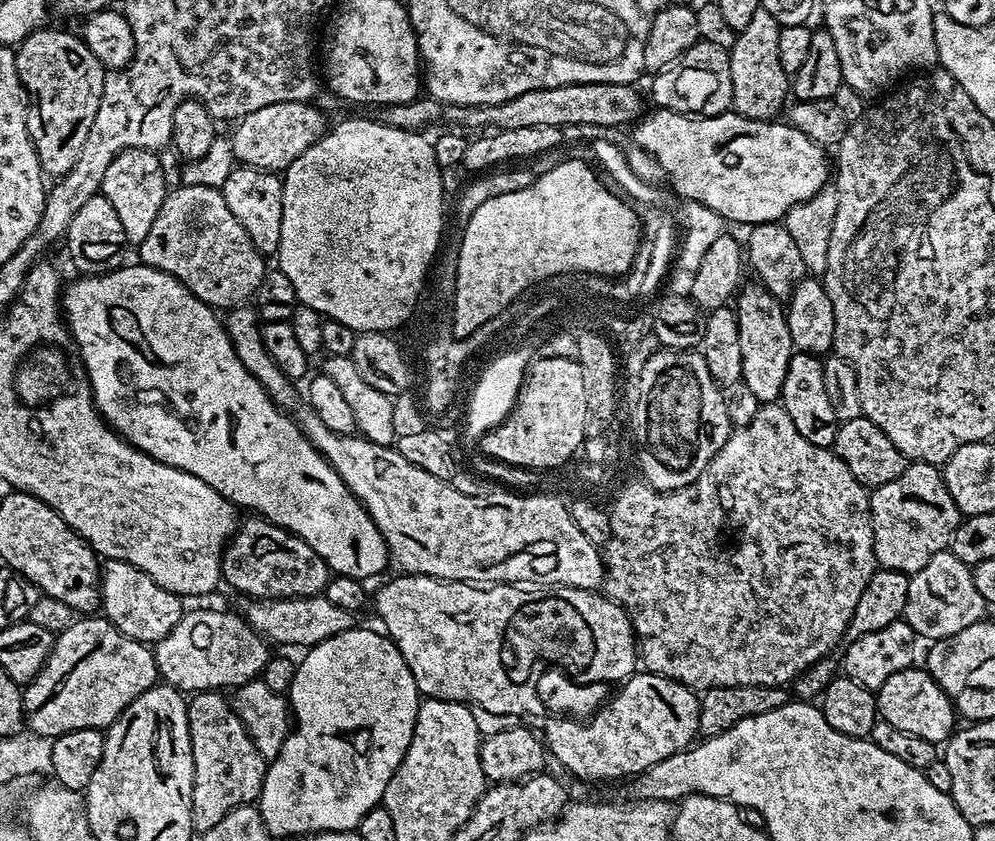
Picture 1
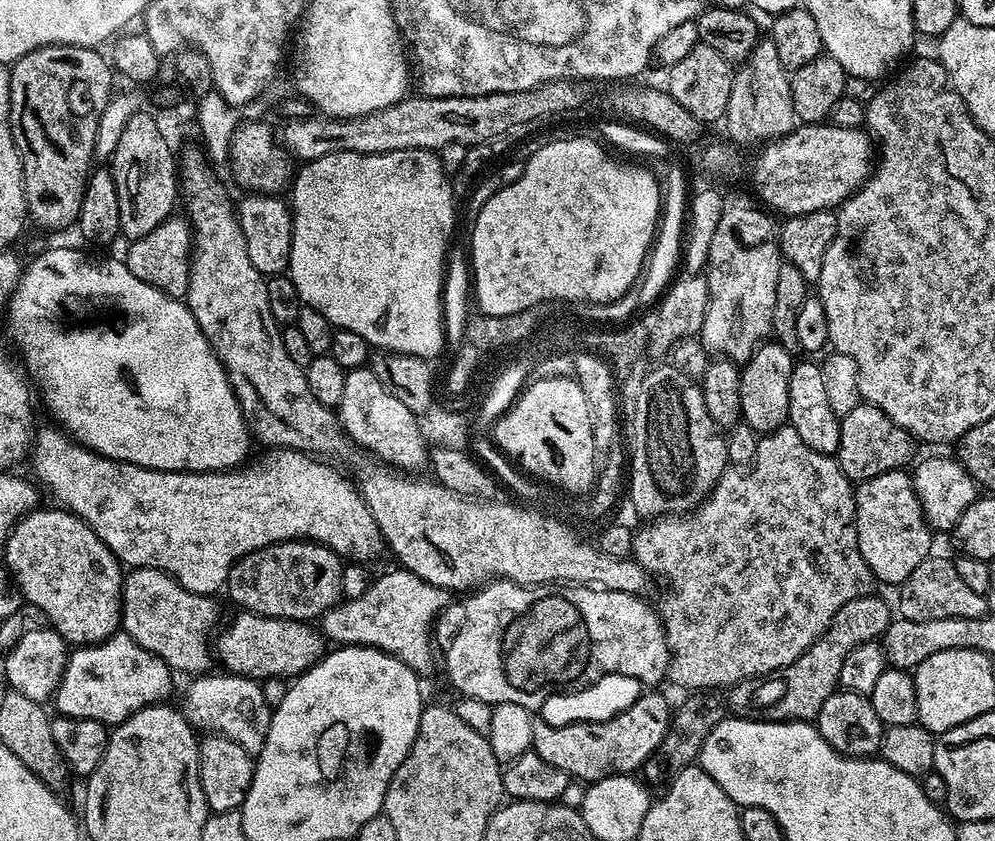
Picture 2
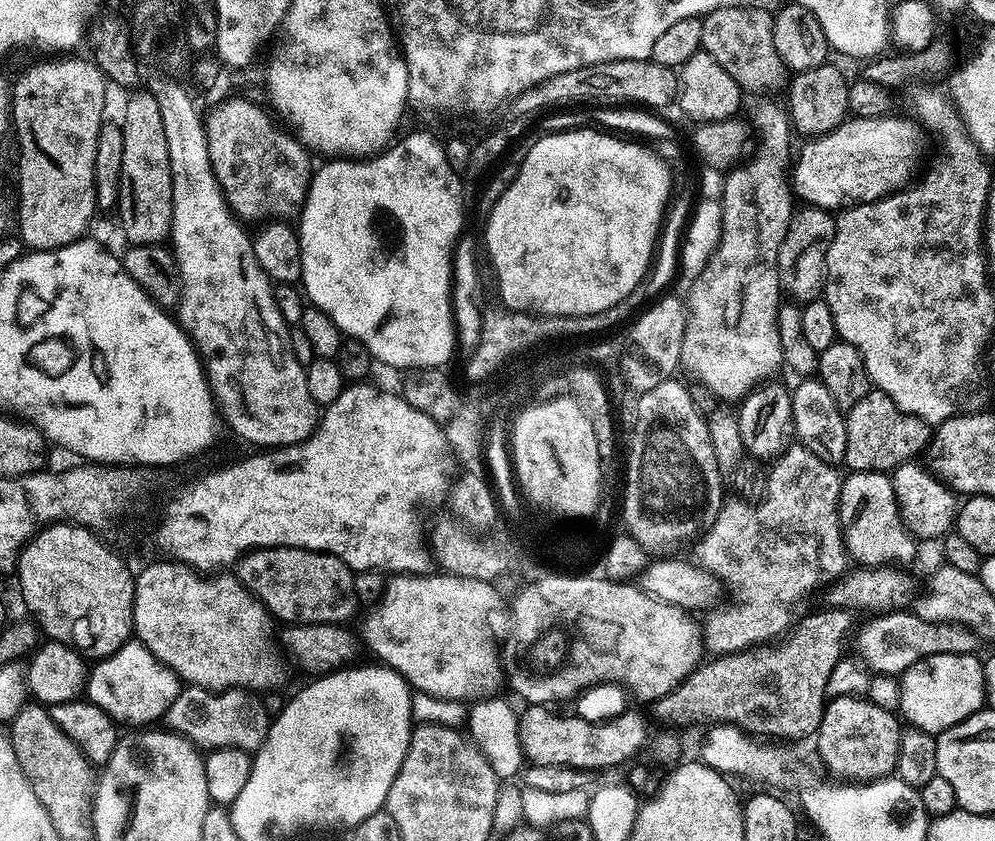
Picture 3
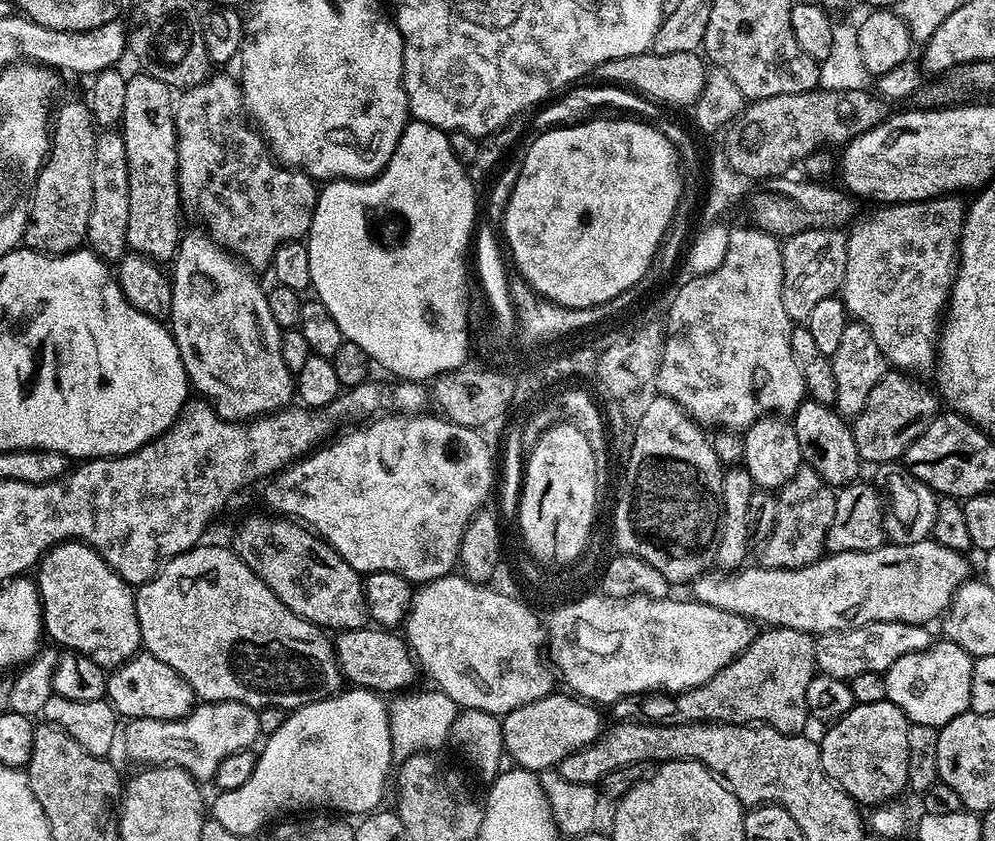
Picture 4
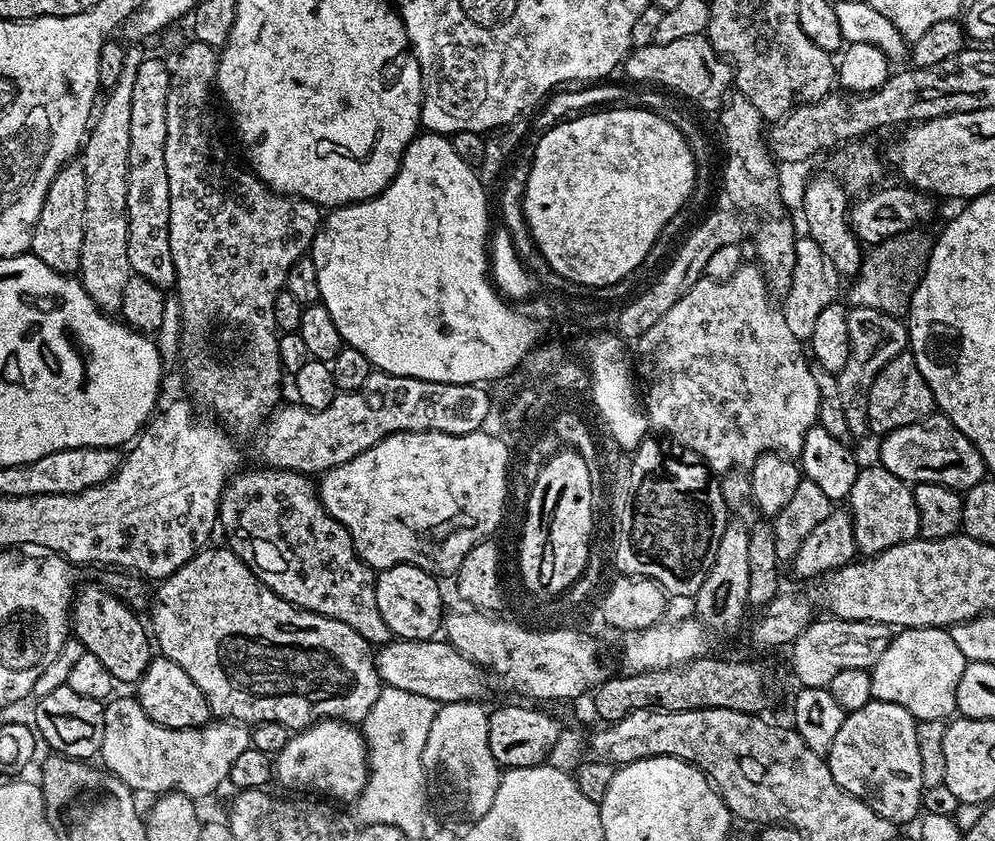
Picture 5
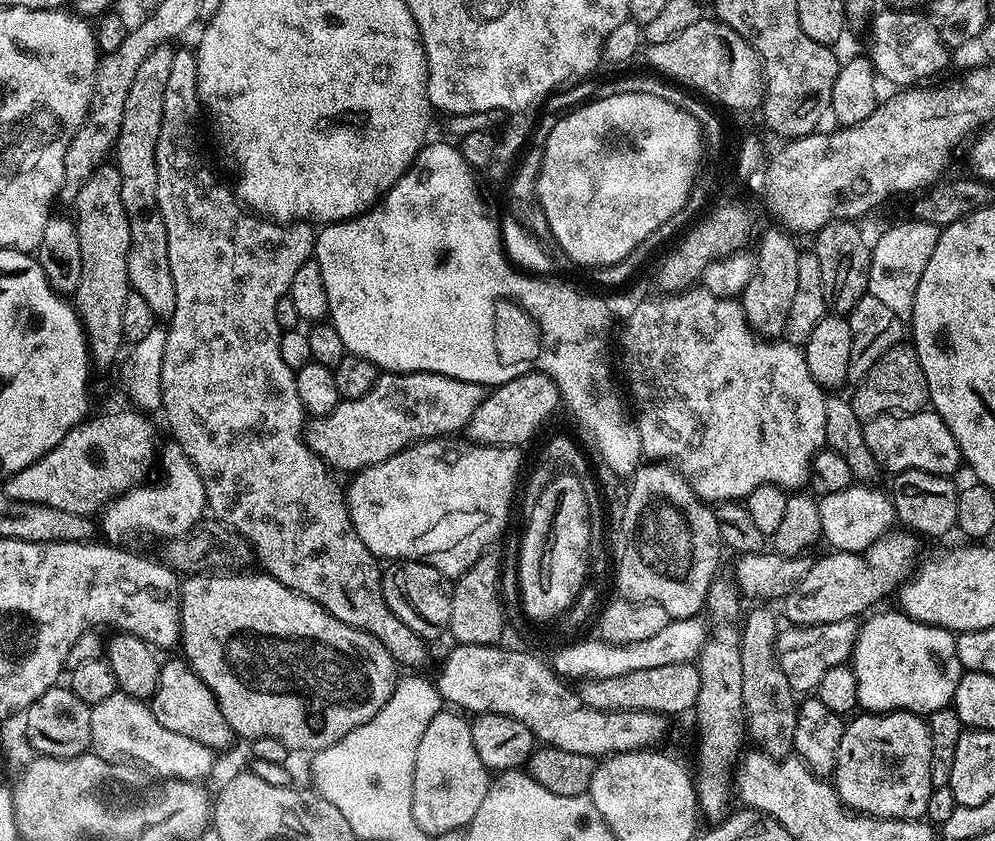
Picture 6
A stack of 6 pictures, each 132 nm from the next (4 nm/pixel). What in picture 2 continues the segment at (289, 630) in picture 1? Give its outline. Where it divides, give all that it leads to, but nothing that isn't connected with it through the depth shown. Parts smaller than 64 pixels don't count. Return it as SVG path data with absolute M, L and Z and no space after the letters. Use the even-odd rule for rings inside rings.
M397 567L396 572L388 572L369 583L366 594L358 598L344 600L319 617L318 628L325 641L336 646L361 644L364 648L377 648L394 658L398 658L410 670L425 674L432 668L432 644L428 641L428 627L436 612L448 604L449 593L434 586L413 572Z

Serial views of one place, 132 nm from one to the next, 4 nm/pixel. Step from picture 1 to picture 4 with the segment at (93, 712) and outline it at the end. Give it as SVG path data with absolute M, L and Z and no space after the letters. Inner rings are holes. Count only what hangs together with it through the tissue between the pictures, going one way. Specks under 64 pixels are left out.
M139 651L119 668L107 673L108 691L106 699L117 717L128 720L154 718L155 720L181 720L198 703L196 691L166 662L154 658L149 652Z

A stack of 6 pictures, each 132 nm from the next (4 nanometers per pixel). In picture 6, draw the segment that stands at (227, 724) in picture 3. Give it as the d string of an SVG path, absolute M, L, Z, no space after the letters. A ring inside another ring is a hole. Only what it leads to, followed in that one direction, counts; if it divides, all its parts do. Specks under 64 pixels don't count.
M117 690L110 698L91 705L90 738L92 748L99 755L109 758L131 758L138 764L153 770L164 778L201 781L212 772L213 749L186 738L186 734L174 734L166 730L158 718L154 718L151 707L143 700Z

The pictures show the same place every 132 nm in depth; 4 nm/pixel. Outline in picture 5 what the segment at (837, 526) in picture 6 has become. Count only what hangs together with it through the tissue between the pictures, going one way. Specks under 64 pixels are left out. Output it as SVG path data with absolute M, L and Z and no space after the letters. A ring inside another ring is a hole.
M872 462L869 468L868 465L861 467L846 504L852 514L857 549L865 557L920 536L918 506L914 504L912 488L905 480L890 474L890 470L880 467L879 463Z

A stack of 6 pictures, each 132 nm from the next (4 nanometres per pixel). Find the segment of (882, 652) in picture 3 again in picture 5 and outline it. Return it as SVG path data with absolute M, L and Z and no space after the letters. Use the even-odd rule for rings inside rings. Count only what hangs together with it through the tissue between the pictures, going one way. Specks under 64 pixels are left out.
M813 619L807 630L790 646L792 672L796 675L797 685L826 688L830 678L835 678L841 670L871 669L878 662L878 658L882 658L882 650L890 646L894 635L891 624L879 624L869 620L827 619Z

